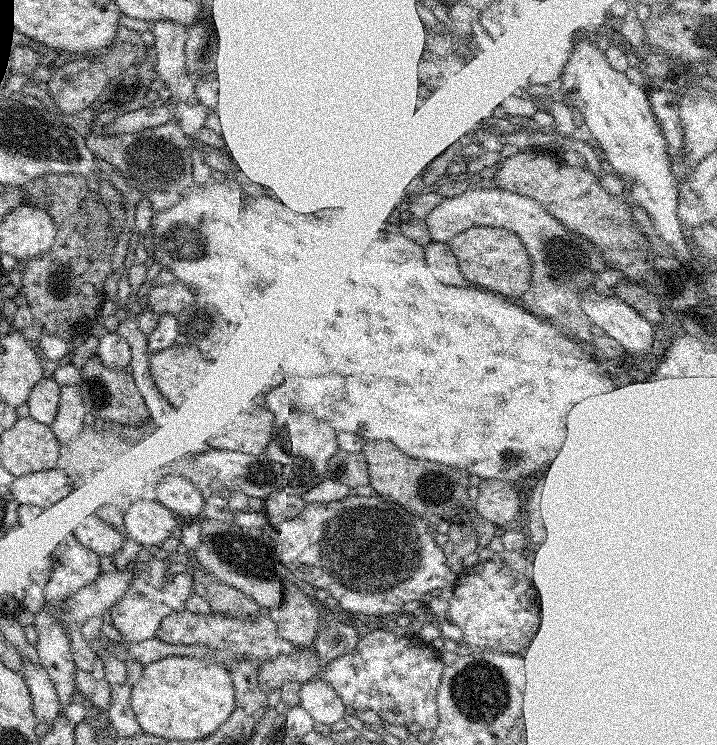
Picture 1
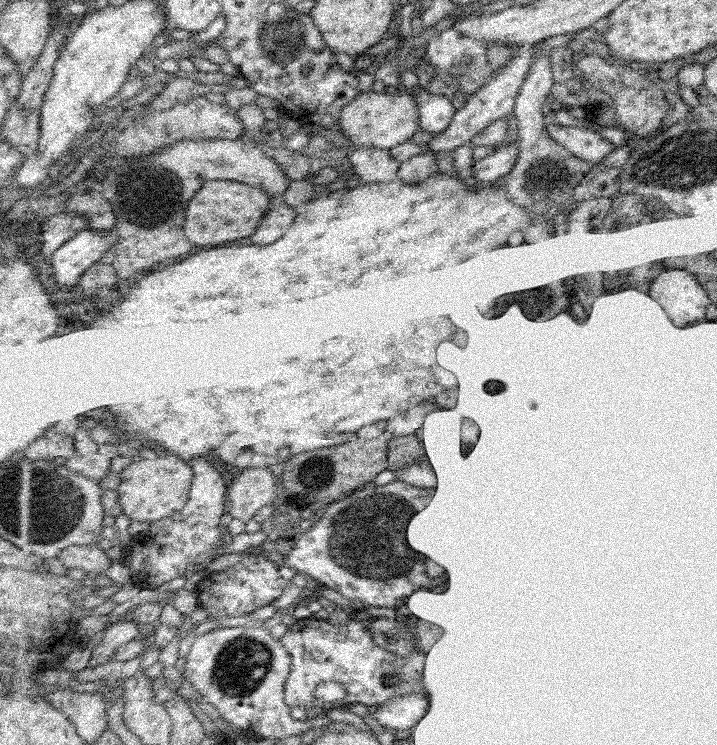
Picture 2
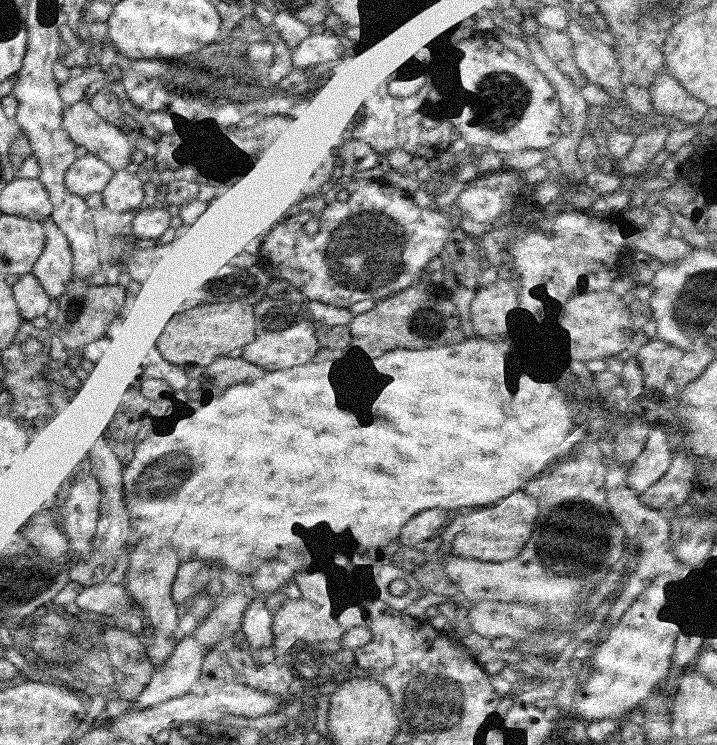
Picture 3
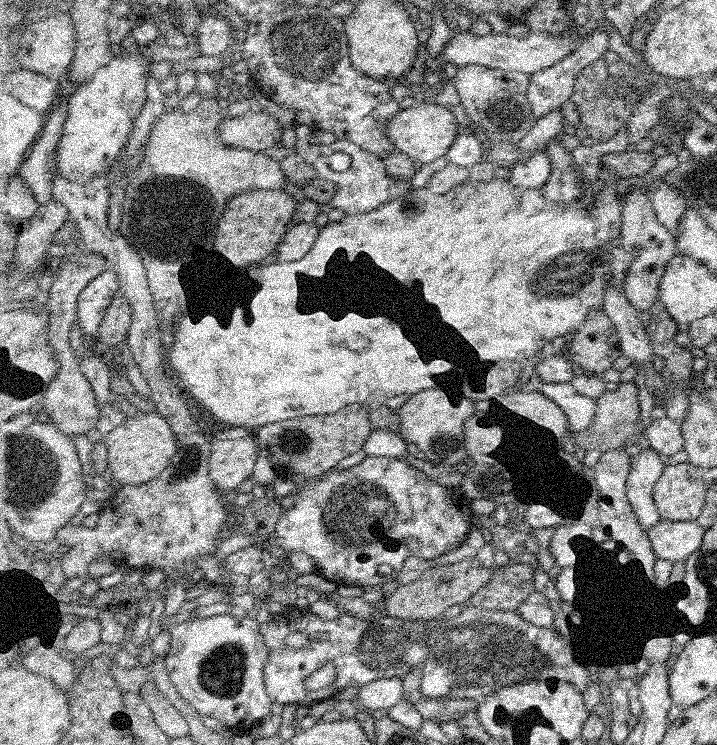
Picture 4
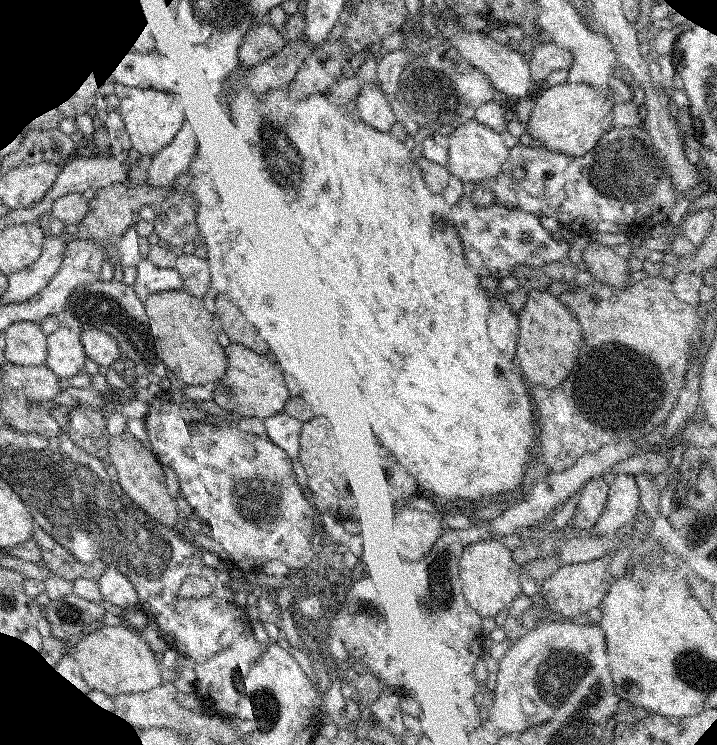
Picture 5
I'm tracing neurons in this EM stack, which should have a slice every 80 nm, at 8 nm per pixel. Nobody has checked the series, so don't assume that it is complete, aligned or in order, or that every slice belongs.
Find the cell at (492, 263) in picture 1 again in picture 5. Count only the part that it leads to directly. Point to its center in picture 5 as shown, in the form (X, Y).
(549, 335)

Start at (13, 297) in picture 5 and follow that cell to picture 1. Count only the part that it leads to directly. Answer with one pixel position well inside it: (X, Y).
(69, 419)

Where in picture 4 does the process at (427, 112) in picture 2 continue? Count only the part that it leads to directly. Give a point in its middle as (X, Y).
(467, 152)

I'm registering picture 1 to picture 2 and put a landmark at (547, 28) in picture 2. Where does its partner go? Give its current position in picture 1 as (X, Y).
(165, 15)

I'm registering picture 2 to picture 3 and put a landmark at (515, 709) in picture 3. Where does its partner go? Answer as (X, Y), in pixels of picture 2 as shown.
(202, 30)

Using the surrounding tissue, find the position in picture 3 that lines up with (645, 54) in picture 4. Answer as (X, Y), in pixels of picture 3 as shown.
(72, 709)

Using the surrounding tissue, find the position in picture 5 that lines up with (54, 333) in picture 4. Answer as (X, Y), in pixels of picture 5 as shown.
(630, 553)

